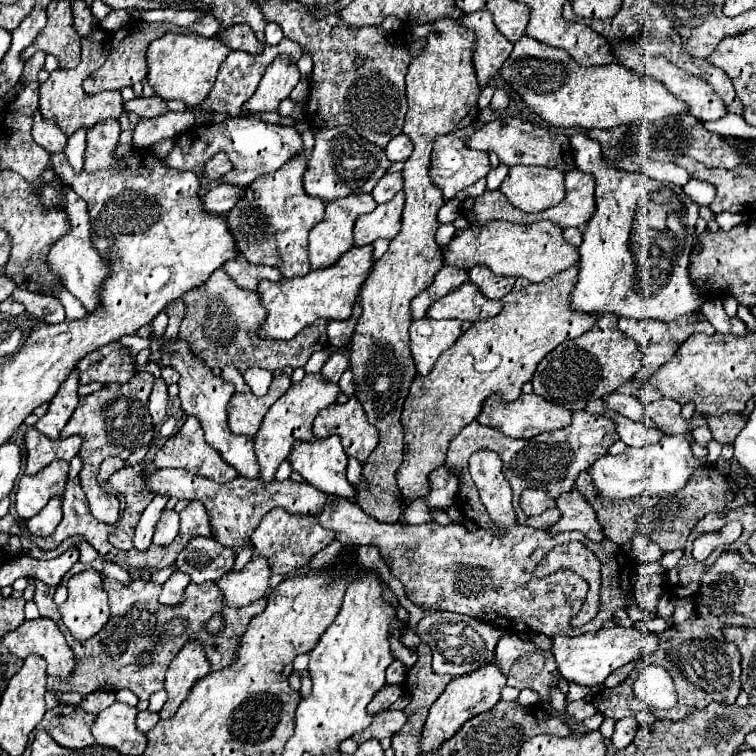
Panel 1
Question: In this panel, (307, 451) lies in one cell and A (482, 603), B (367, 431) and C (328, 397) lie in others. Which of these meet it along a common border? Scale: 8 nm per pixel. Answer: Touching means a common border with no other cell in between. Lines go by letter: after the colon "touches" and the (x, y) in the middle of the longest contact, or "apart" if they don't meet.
A: touches (343, 497)
B: touches (340, 442)
C: touches (297, 442)

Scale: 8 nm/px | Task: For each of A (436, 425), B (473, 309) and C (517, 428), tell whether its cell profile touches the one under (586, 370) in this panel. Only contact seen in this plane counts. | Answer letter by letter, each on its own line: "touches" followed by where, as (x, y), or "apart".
A: touches (562, 343)
B: apart
C: touches (552, 402)

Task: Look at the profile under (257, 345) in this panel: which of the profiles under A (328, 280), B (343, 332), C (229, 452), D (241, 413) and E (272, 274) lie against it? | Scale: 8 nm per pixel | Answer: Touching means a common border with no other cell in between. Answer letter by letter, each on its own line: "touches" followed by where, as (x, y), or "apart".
A: touches (281, 338)
B: touches (327, 333)
C: touches (195, 352)
D: touches (234, 367)
E: touches (236, 282)

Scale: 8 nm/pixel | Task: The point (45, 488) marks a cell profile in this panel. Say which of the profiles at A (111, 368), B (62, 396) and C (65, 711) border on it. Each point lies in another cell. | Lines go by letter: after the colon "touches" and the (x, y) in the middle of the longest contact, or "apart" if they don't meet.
A: apart
B: apart
C: apart

